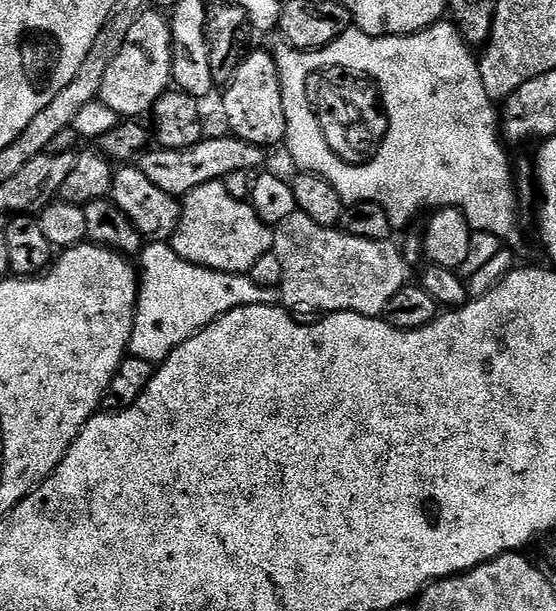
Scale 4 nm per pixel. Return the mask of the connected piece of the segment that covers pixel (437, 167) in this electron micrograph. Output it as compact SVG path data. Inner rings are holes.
M439 21L433 23L431 27L426 27L423 31L418 31L414 35L389 35L388 37L372 37L368 33L351 29L344 32L340 37L336 37L336 41L332 41L326 47L321 47L319 51L298 51L289 45L281 45L282 47L273 48L272 54L274 63L278 67L280 73L280 85L282 86L282 96L284 97L284 117L288 117L288 129L286 130L285 150L290 150L290 159L298 166L299 172L310 171L313 175L324 177L324 181L328 181L336 189L336 193L340 193L343 204L352 203L375 203L384 209L384 213L388 213L391 228L406 227L418 215L418 210L427 203L430 209L439 209L444 207L454 207L456 210L462 211L464 217L467 218L468 225L474 233L483 231L486 235L491 235L494 239L503 239L506 243L518 243L522 239L522 235L518 232L518 202L520 196L516 190L516 175L510 171L510 159L506 156L507 148L504 146L503 140L500 138L500 115L496 110L495 100L488 97L488 89L484 89L484 81L480 77L480 69L478 68L478 59L469 43L462 38L462 35L450 21ZM322 64L338 65L342 67L342 71L352 75L352 69L360 69L360 71L368 71L370 75L378 77L382 82L382 89L386 93L386 99L389 104L392 124L390 129L386 129L384 133L380 133L380 137L376 137L376 151L378 151L378 159L376 163L370 167L351 167L334 160L330 150L327 150L326 143L322 142L322 136L319 135L318 125L314 121L314 115L310 114L309 107L306 106L306 98L303 94L307 72L314 71L314 68L322 67Z

